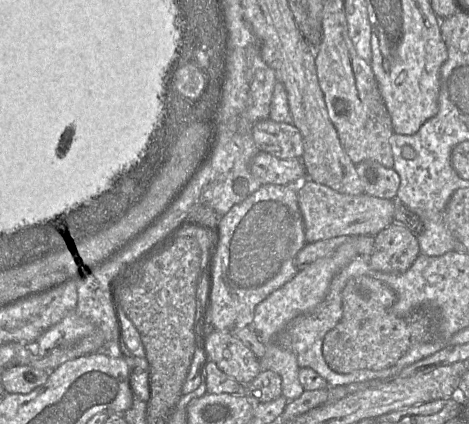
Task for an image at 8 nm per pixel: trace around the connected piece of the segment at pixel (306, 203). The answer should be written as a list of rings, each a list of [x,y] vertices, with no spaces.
[[[303,179],[297,186],[298,200],[304,220],[307,243],[339,236],[373,236],[394,222],[394,201],[367,194],[339,193],[311,179]]]

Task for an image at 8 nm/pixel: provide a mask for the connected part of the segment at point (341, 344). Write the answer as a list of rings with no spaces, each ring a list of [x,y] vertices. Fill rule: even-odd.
[[[359,275],[350,279],[345,285],[342,291],[342,318],[339,323],[330,331],[328,331],[324,337],[322,345],[323,357],[331,370],[340,374],[349,374],[356,370],[370,369],[370,370],[382,370],[393,366],[399,358],[406,353],[411,347],[416,344],[424,343],[432,339],[434,331],[438,322],[438,312],[437,309],[432,305],[423,306],[406,317],[400,317],[396,315],[393,311],[393,305],[396,300],[396,294],[387,284],[375,279],[368,275]]]

